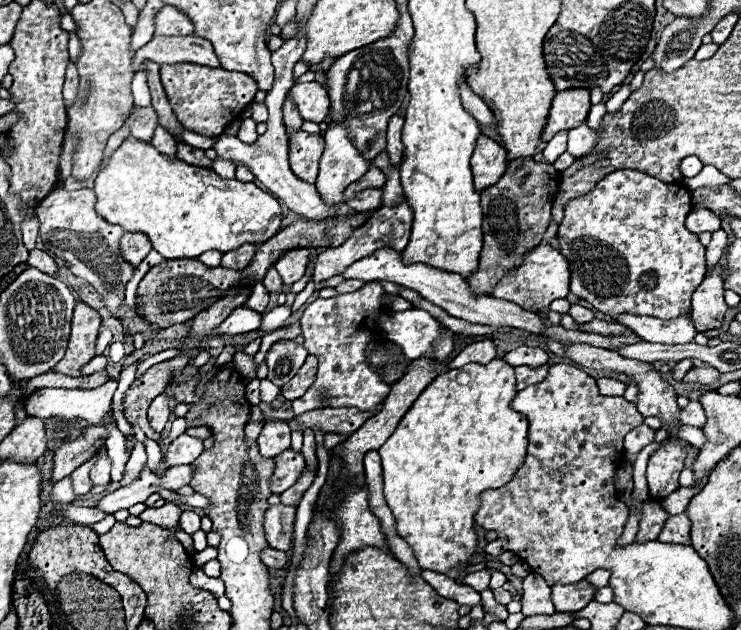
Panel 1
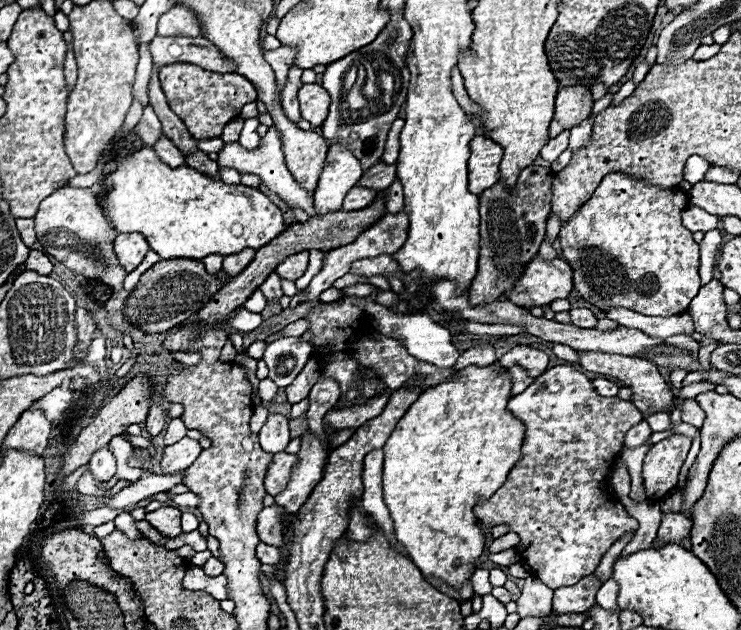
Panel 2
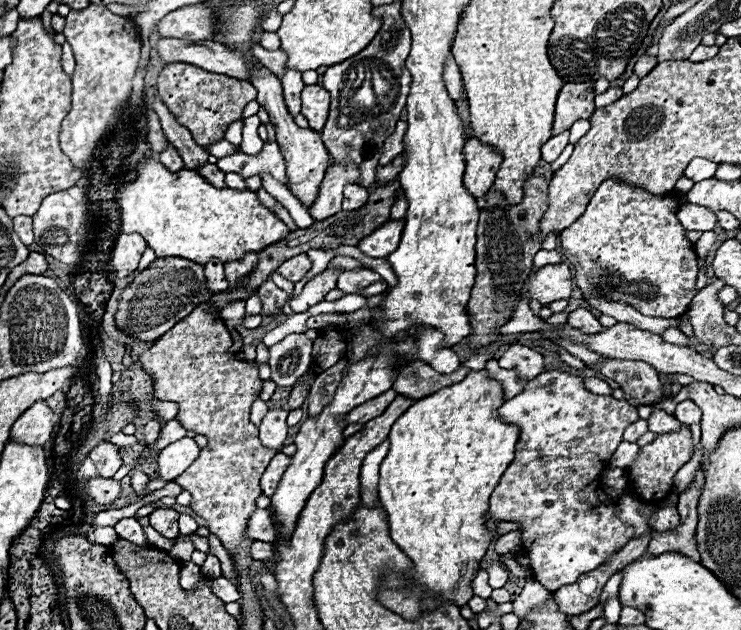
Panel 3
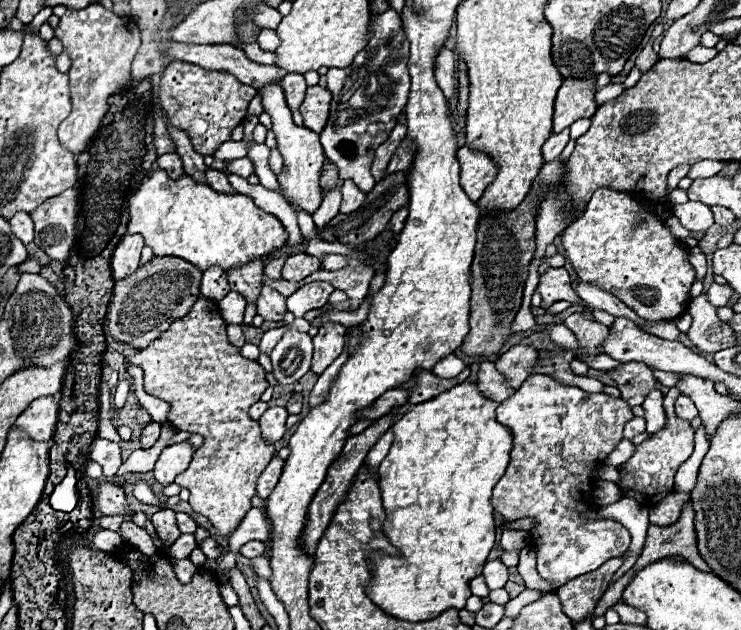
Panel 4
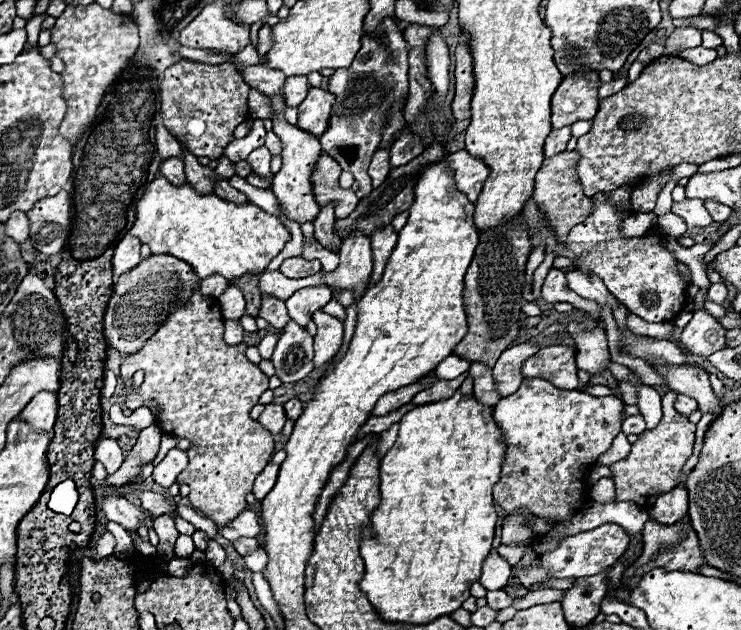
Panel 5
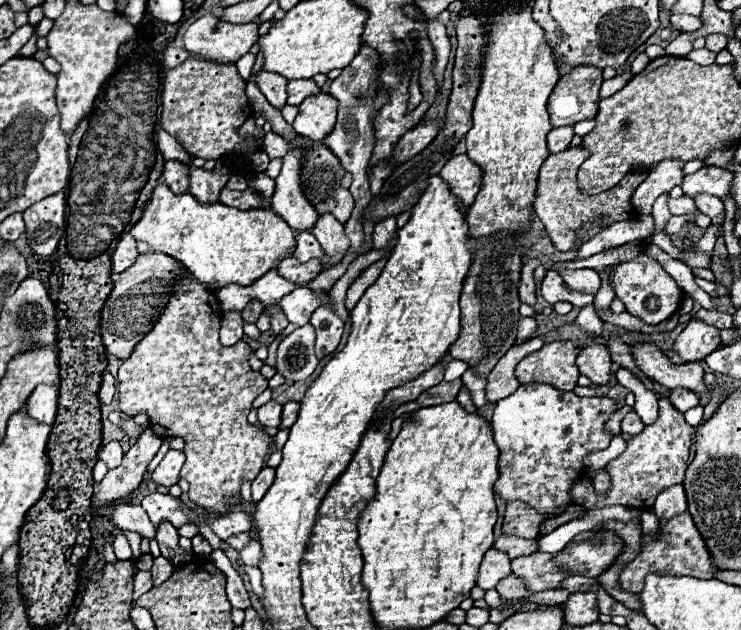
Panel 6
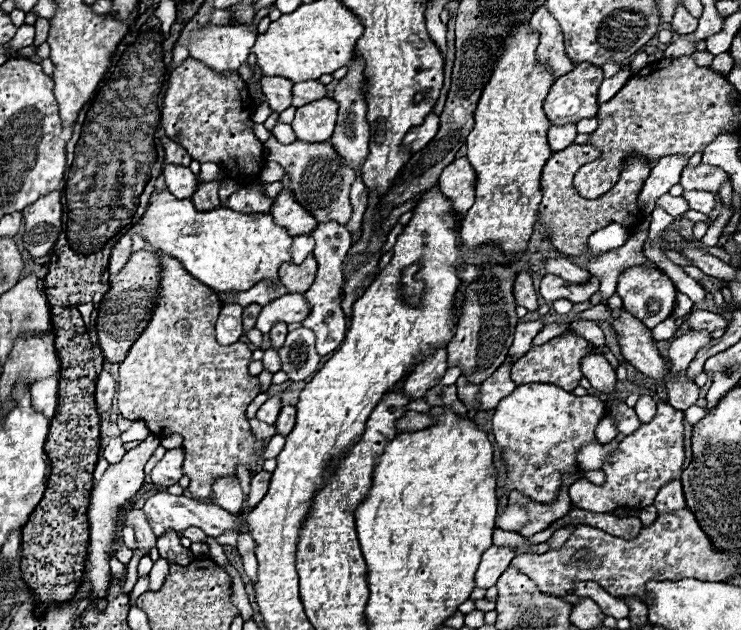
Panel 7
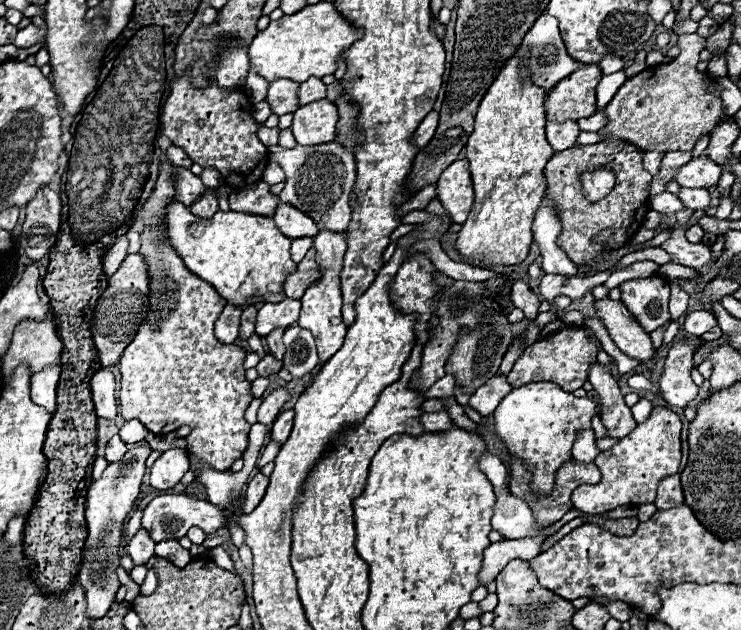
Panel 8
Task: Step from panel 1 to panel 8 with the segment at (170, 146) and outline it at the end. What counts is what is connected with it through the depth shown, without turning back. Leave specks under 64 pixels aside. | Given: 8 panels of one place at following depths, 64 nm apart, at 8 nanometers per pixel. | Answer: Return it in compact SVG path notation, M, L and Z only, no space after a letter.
M174 168L172 170L172 180L174 180L174 198L184 202L184 204L194 204L200 198L200 192L204 192L204 184L198 176L194 176L188 168Z

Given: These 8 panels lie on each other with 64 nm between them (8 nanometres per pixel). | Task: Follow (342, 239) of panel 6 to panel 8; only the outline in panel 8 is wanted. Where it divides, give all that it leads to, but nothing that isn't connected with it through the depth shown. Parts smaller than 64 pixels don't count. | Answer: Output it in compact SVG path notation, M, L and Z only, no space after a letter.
M320 230L316 236L314 236L314 248L316 248L316 260L320 264L320 280L310 286L304 296L300 298L302 300L302 314L300 314L300 320L298 324L302 328L308 328L314 338L316 338L316 348L318 348L318 356L320 356L320 362L326 362L344 342L344 336L346 336L346 326L342 322L342 312L340 312L340 306L342 306L342 294L340 294L340 268L342 268L342 260L344 260L344 254L346 254L346 234L344 232L330 232L330 230Z

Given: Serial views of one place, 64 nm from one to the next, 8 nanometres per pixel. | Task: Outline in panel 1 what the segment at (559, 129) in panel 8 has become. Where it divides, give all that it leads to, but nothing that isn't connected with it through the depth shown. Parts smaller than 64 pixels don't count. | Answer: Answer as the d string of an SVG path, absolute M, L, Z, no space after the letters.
M560 130L548 144L546 144L546 148L544 148L544 158L546 158L546 162L554 162L554 160L558 160L558 156L562 154L562 152L566 152L566 136L568 136L568 130Z

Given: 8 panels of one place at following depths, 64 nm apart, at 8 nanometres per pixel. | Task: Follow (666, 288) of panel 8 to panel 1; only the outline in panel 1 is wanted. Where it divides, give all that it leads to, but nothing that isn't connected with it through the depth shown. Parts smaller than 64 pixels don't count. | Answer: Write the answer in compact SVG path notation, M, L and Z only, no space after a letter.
M616 170L606 174L602 180L596 182L596 186L580 198L572 198L566 208L564 208L564 218L558 226L558 244L560 244L560 252L562 256L568 260L570 264L570 292L576 294L578 298L590 302L596 310L608 314L608 316L620 316L620 314L634 314L634 316L654 316L654 318L662 318L662 320L672 320L678 316L690 316L692 314L692 294L694 290L700 286L700 280L706 274L706 248L698 242L698 236L692 236L692 232L688 232L684 228L684 220L688 216L688 212L692 212L692 194L690 188L684 182L676 182L676 184L666 184L654 176L648 176L644 172L638 170Z

